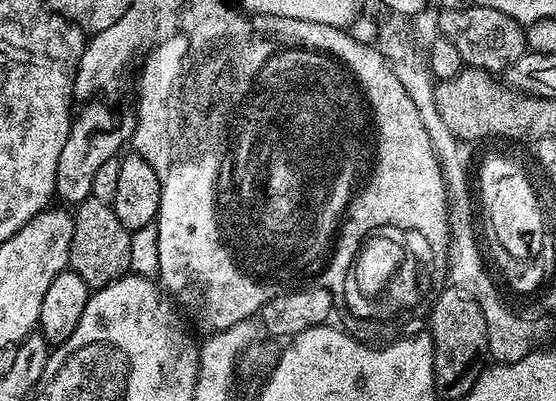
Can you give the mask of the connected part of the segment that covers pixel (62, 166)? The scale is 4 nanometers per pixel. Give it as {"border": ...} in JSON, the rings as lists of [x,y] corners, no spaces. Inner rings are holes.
{"border":[[[88,102],[83,105],[84,108],[75,113],[72,128],[68,131],[66,146],[62,146],[62,154],[58,154],[58,170],[56,171],[56,191],[57,197],[61,196],[63,203],[68,206],[75,206],[89,199],[92,195],[94,186],[94,174],[100,169],[105,162],[117,159],[121,155],[120,147],[127,145],[134,134],[136,125],[136,114],[131,107],[128,108],[111,108],[104,102]]]}

